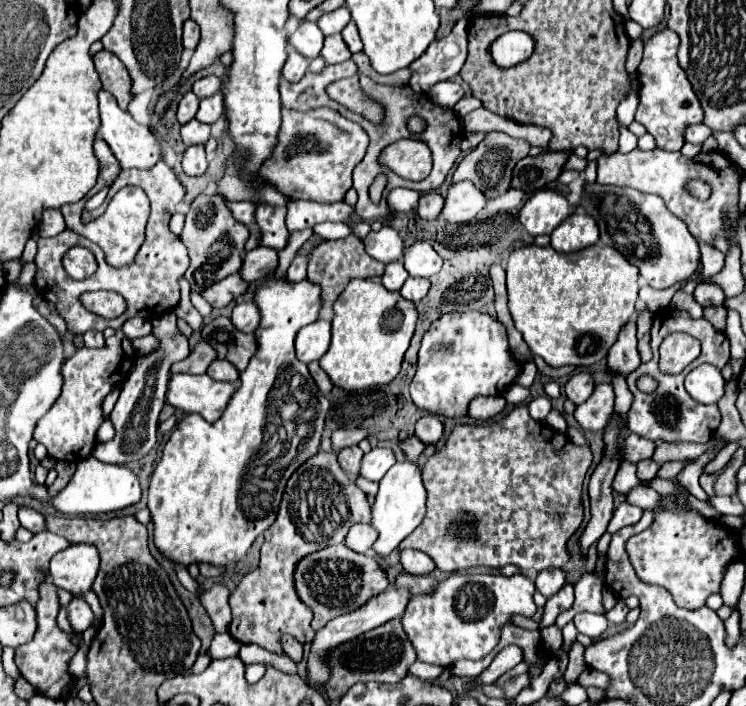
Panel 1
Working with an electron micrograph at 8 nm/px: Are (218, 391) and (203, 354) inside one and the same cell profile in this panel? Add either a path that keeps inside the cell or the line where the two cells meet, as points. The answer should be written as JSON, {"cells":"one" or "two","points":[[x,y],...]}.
{"cells":"two","points":[[170,375],[178,373],[203,375],[207,373]]}

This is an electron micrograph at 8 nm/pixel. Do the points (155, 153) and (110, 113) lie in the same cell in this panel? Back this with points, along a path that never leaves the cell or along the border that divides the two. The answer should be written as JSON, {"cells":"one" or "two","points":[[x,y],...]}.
{"cells":"one","points":[[155,151],[148,148]]}

